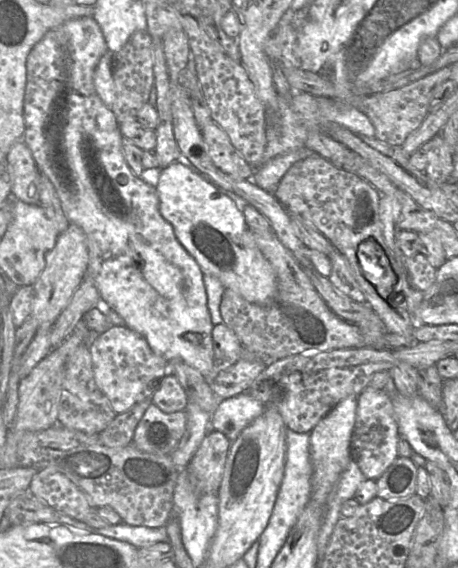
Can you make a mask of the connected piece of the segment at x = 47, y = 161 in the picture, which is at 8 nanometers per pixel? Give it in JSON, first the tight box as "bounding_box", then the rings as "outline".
{"bounding_box":[22,16,219,385],"outline":[[[93,16],[79,17],[66,21],[62,25],[48,31],[44,37],[32,48],[27,59],[26,88],[23,106],[23,118],[25,131],[22,141],[31,151],[35,162],[43,175],[53,185],[70,223],[80,227],[86,235],[88,248],[87,275],[89,275],[97,289],[101,299],[104,300],[124,320],[124,325],[142,335],[153,352],[164,357],[169,363],[181,360],[198,370],[206,382],[210,385],[219,371],[213,362],[212,330],[214,324],[207,305],[207,294],[203,280],[203,270],[196,260],[188,253],[177,239],[173,226],[161,215],[159,211],[159,198],[156,187],[148,184],[139,176],[136,176],[127,164],[123,150],[123,136],[119,129],[119,123],[111,111],[98,96],[94,86],[94,72],[101,57],[108,52],[107,44],[101,28]]]}

